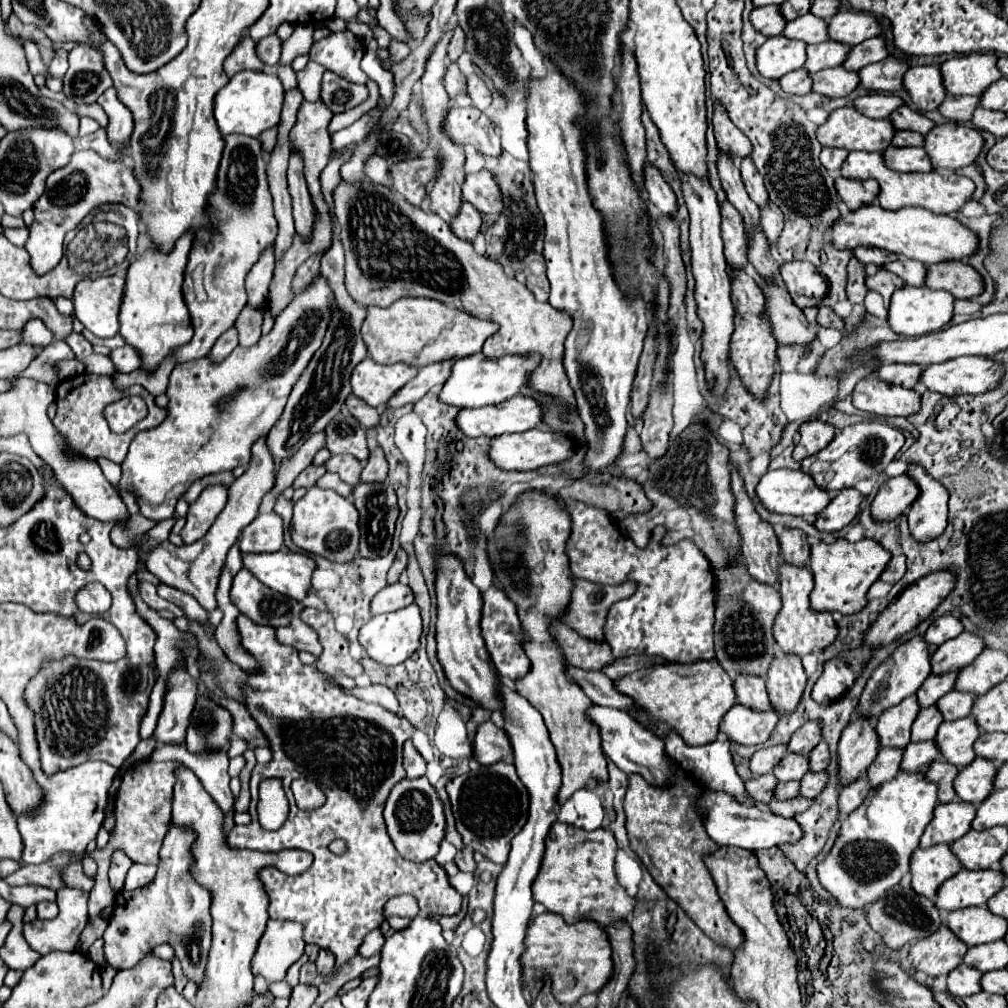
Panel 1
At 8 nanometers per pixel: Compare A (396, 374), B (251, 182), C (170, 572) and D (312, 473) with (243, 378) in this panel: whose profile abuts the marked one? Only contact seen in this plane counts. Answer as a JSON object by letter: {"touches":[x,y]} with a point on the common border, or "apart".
{"A":"apart","B":{"touches":[191,360]},"C":{"touches":[251,447]},"D":"apart"}

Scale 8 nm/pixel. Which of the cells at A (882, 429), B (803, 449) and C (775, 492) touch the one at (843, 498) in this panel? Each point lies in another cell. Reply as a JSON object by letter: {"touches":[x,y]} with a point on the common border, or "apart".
{"A":{"touches":[845,488]},"B":"apart","C":{"touches":[826,506]}}

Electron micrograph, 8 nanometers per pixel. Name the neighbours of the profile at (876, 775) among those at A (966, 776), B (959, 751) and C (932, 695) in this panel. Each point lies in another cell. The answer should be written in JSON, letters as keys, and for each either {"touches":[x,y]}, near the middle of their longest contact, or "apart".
{"A":"apart","B":"apart","C":"apart"}

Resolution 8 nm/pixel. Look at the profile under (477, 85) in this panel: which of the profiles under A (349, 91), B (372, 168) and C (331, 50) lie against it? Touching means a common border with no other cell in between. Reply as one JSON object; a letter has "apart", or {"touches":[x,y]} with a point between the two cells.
{"A":"apart","B":"apart","C":"apart"}

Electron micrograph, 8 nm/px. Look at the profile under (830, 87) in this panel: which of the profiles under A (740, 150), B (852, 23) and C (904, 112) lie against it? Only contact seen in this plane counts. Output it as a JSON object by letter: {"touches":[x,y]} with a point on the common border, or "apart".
{"A":"apart","B":"apart","C":"apart"}

